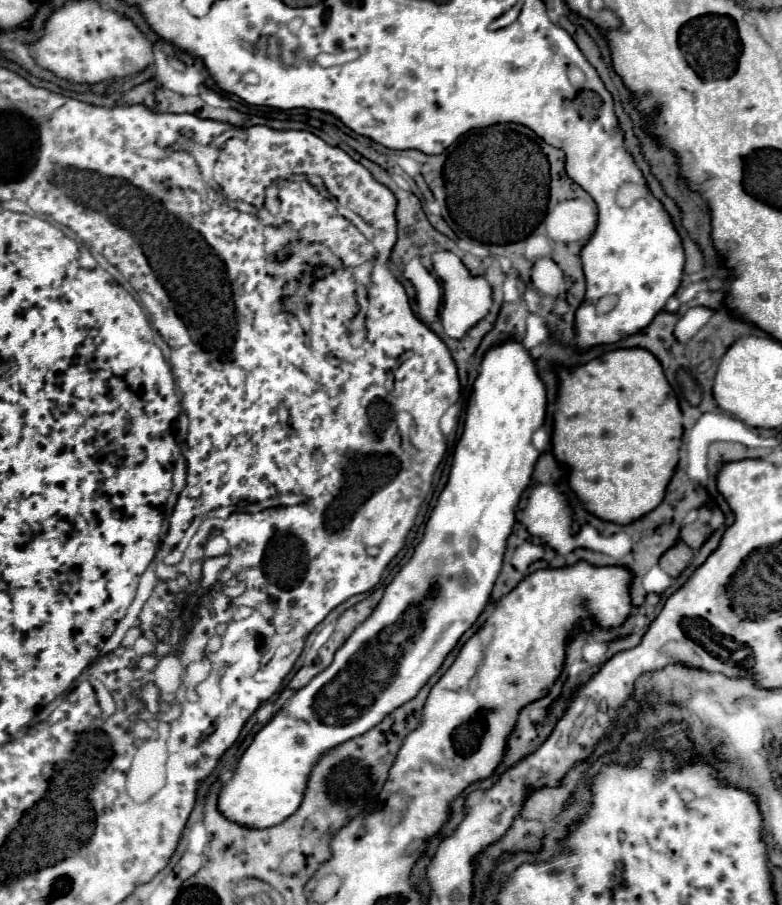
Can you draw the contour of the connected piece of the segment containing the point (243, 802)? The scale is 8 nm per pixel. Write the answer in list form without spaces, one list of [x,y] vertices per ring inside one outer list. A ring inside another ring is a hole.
[[[506,339],[490,347],[474,381],[474,391],[466,409],[464,433],[454,449],[448,483],[432,509],[422,541],[416,545],[412,559],[386,587],[374,613],[336,651],[330,667],[318,673],[306,687],[296,691],[290,705],[282,707],[274,719],[256,733],[254,741],[240,757],[234,775],[218,793],[218,811],[228,821],[234,821],[246,829],[266,829],[288,819],[300,807],[308,773],[324,751],[376,727],[390,711],[414,699],[422,685],[438,671],[446,655],[472,627],[490,599],[490,591],[502,569],[506,539],[516,521],[514,511],[518,499],[528,487],[534,463],[540,455],[540,451],[532,445],[532,435],[544,425],[544,417],[546,387],[528,349],[516,339]],[[448,507],[460,507],[454,509],[458,517],[452,527],[448,527]]]

